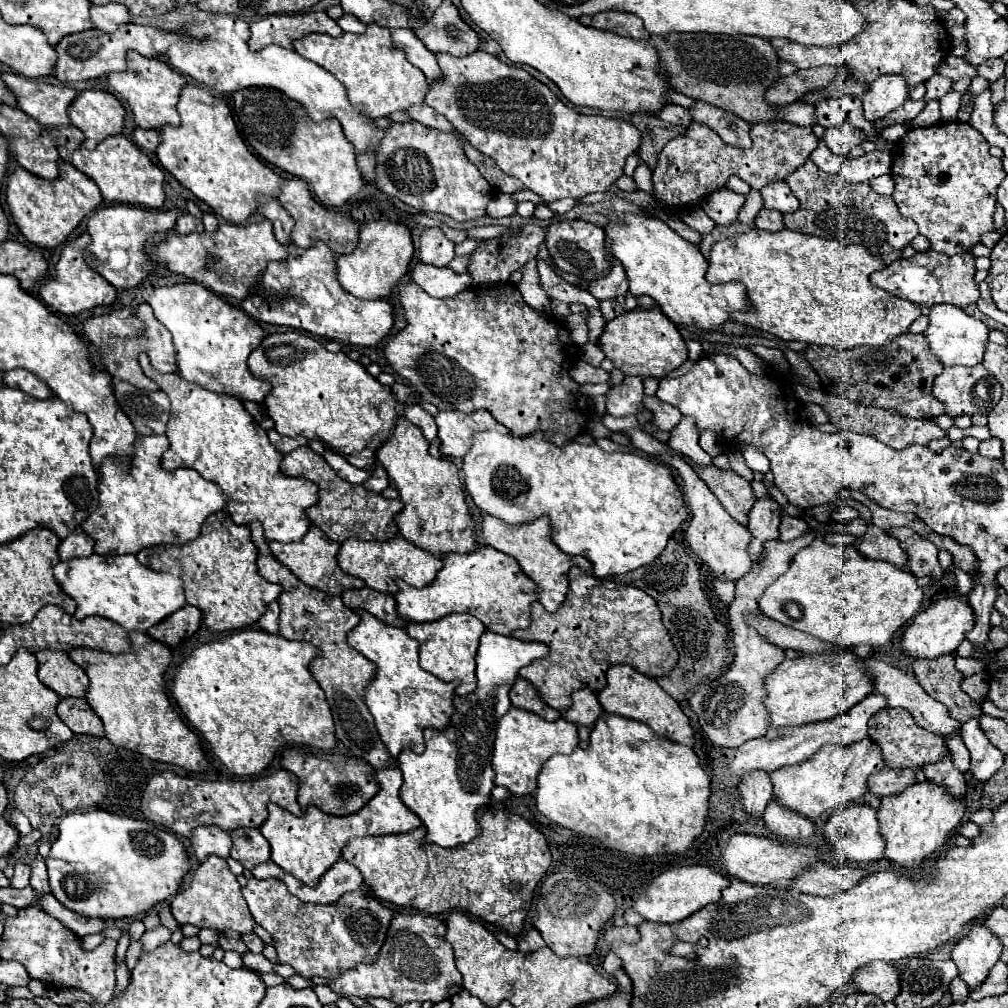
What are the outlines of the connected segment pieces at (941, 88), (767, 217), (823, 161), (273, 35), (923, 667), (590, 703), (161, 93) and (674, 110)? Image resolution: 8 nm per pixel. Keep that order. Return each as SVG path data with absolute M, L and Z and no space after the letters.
M933 75L931 79L927 79L925 83L927 87L927 93L923 97L923 101L929 101L929 99L941 99L945 93L953 91L953 81L943 77L943 75Z
M761 209L759 215L757 215L757 219L755 219L755 225L759 229L769 231L769 233L779 231L779 229L783 229L783 213L771 211L771 209Z
M821 141L819 147L811 153L811 159L813 159L813 163L815 163L819 169L829 171L829 173L837 173L837 171L839 171L839 165L843 163L843 159L837 157L835 153L831 153L823 141Z
M297 13L297 15L269 15L251 23L251 51L265 49L267 45L279 45L293 49L293 41L303 39L309 33L325 33L331 37L343 35L343 29L325 13Z
M943 655L943 659L915 659L915 661L919 663L913 667L913 673L921 687L933 699L943 703L953 719L967 723L967 719L981 717L981 705L959 687L963 675L955 669L953 655Z
M579 689L573 693L573 705L569 711L563 713L563 717L575 725L579 725L579 747L585 749L589 745L589 733L595 725L595 721L599 719L599 715L603 713L597 695L591 689Z
M129 51L127 55L127 71L125 73L111 73L109 75L111 87L129 103L135 123L143 129L161 129L163 125L179 125L179 113L177 103L181 89L185 87L185 77L179 75L171 65L167 65L163 59L155 57L143 57L135 51Z
M673 103L665 105L665 107L657 113L657 117L659 117L659 119L663 119L663 121L667 121L667 123L683 125L683 127L689 127L689 125L691 125L691 121L693 121L693 117L691 117L689 109L683 109L683 107L673 105Z

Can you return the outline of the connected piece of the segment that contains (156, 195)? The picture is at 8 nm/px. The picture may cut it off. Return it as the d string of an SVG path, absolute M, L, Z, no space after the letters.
M115 135L101 141L93 151L81 147L73 153L67 153L67 149L59 147L59 155L63 161L69 161L73 167L89 175L101 189L101 195L105 201L117 201L117 203L129 203L129 205L143 205L149 209L159 209L165 201L163 171L139 149L135 147L127 137Z

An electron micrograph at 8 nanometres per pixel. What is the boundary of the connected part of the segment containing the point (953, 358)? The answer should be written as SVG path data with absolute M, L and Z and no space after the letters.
M933 305L929 313L929 327L925 331L925 337L929 341L929 347L945 367L951 365L973 367L983 361L983 353L989 343L989 331L991 329L983 321L967 315L963 309L957 309L953 305Z

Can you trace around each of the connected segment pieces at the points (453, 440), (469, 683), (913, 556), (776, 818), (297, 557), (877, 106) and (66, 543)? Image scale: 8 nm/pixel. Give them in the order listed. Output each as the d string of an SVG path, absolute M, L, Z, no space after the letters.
M441 411L435 417L439 427L441 439L441 453L445 457L465 457L471 449L471 435L477 431L499 431L509 433L507 427L499 425L491 413L475 411L475 413L461 413L461 411Z
M451 613L431 623L411 623L411 627L407 627L409 637L419 641L421 667L431 675L439 677L441 681L461 681L457 685L457 695L467 695L477 687L475 653L483 631L485 625L477 617L471 617L469 613Z
M909 527L889 529L889 535L895 537L907 553L906 565L915 577L933 577L937 581L943 577L943 571L937 561L937 547L929 539L917 535Z
M775 797L771 803L767 803L767 813L763 813L763 819L767 827L787 843L801 843L815 831L813 823L807 817L795 815L795 811L787 811L787 807L781 807Z
M315 525L297 543L275 543L275 541L271 541L269 547L271 547L271 551L279 563L283 563L289 571L293 571L293 575L299 581L303 581L305 585L309 585L313 589L319 589L319 591L329 593L329 595L341 595L347 589L363 589L365 587L365 583L361 579L351 577L339 569L335 555L339 551L341 543L327 539L327 535Z
M885 75L875 79L863 95L863 109L867 121L877 121L889 111L901 107L907 99L907 81L903 75Z
M80 527L75 529L67 539L61 541L59 545L59 557L65 559L73 559L73 557L89 557L94 553L95 541L83 531Z

